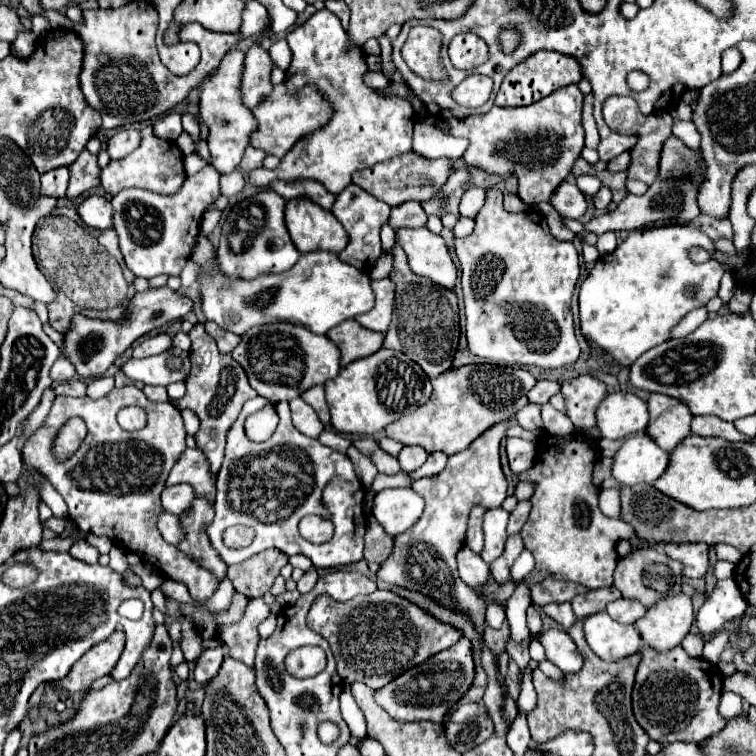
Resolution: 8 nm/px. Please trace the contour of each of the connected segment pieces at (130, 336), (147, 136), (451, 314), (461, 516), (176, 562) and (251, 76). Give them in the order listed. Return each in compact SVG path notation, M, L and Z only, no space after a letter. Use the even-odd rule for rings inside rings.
M168 286L162 288L150 288L146 292L136 294L128 306L126 314L120 320L120 324L112 320L98 320L98 318L88 318L84 314L76 314L70 320L70 328L62 334L62 352L68 362L76 366L76 374L80 378L100 378L108 372L108 368L114 364L114 360L126 352L126 348L132 346L134 340L140 336L148 334L154 328L160 328L164 324L170 324L182 316L186 316L192 310L192 300L188 300L184 294L170 290Z
M152 126L142 128L140 134L142 134L140 146L132 154L128 154L116 162L110 162L102 170L102 188L112 196L118 194L122 188L144 188L144 190L160 192L160 194L176 194L186 180L180 148L170 140L158 138L154 134Z
M400 244L392 248L392 256L394 256L394 268L390 272L390 280L396 284L398 292L396 292L396 310L392 312L392 322L384 332L384 348L408 354L408 358L416 360L430 378L436 378L452 366L452 358L458 346L460 326L458 326L456 294L452 290L434 284L428 278L412 274Z
M514 416L508 418L508 422L492 426L492 430L480 434L480 438L476 438L464 452L450 456L448 466L440 474L420 478L412 484L412 488L426 500L424 514L416 522L416 526L396 536L392 554L380 564L380 570L376 572L376 578L386 584L420 592L424 596L430 596L444 608L462 612L464 616L468 616L480 636L484 636L486 604L476 590L468 588L460 580L456 570L456 552L464 546L464 532L470 508L474 504L500 508L506 498L506 478L500 468L498 446L502 436L506 434L506 428L512 424L516 424Z
M136 386L114 388L108 396L100 400L92 400L90 396L70 398L56 396L54 406L46 418L46 422L38 428L38 432L26 442L22 450L22 458L36 466L56 488L56 492L68 504L68 516L84 534L108 536L116 546L126 552L138 554L142 560L150 562L156 570L164 570L164 578L174 582L184 582L192 594L194 604L180 604L172 598L166 598L166 616L164 626L172 626L172 618L180 622L180 648L184 652L186 662L196 662L202 654L202 642L212 640L220 626L236 624L242 618L242 602L248 602L244 594L234 592L232 604L224 612L210 612L206 602L216 594L218 584L208 570L196 566L186 554L180 554L176 546L164 542L158 530L158 518L164 514L164 506L160 502L160 494L166 488L166 478L186 450L186 430L184 420L176 406L170 402L150 402L142 390ZM140 406L146 410L148 422L142 430L126 432L116 422L116 414L120 408ZM68 418L82 418L88 426L88 434L80 444L80 450L66 458L64 462L56 462L52 454L52 440L56 440L56 430L68 422Z
M254 42L252 48L246 52L244 74L240 82L240 100L244 102L244 106L254 108L264 96L272 92L272 84L270 84L272 68L274 62L268 56L268 52L260 46L260 42Z

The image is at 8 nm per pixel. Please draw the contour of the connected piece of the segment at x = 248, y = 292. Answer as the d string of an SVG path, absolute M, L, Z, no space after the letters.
M206 236L196 238L190 260L200 266L198 282L206 320L214 320L220 328L238 336L252 326L270 322L294 322L314 334L326 334L340 322L364 314L374 306L368 274L348 266L346 262L340 262L338 254L334 252L316 250L302 254L292 270L286 270L284 274L262 274L254 280L228 278L220 274L216 250Z

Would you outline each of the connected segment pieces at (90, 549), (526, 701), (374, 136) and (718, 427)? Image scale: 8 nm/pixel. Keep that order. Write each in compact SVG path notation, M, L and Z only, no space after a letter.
M80 540L80 542L76 542L72 548L70 548L70 556L72 558L78 558L78 560L82 560L82 562L86 562L86 564L96 564L98 562L98 550L94 548L94 546L90 546L86 540Z
M524 668L522 670L522 692L518 698L518 710L528 714L534 710L534 706L536 706L536 692L534 692L534 684L532 684L532 668Z
M318 10L302 26L294 28L286 36L286 40L292 50L292 64L286 70L286 78L284 78L284 86L286 86L288 94L296 94L296 90L302 90L304 86L314 86L330 102L334 114L326 126L320 126L314 132L300 138L288 150L288 154L280 160L280 166L276 170L268 170L268 168L252 170L248 174L248 180L252 186L266 188L272 180L290 182L290 180L298 180L298 178L310 178L310 180L322 182L332 194L340 194L340 190L344 190L350 184L350 176L356 170L390 160L412 148L412 126L416 122L416 114L414 114L412 106L408 106L408 102L404 102L404 98L380 98L380 90L374 90L364 84L364 76L368 72L364 52L362 52L362 48L352 46L348 42L348 34L342 28L338 16L334 16L328 10Z
M694 416L692 418L692 434L696 436L718 436L726 440L748 440L744 434L736 432L734 424L724 422L716 416Z

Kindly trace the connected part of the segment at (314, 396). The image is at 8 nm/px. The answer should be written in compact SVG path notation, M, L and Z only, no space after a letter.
M312 386L310 390L306 390L306 394L302 394L302 400L316 410L322 424L330 422L330 414L328 414L328 406L324 400L324 388L322 386Z

